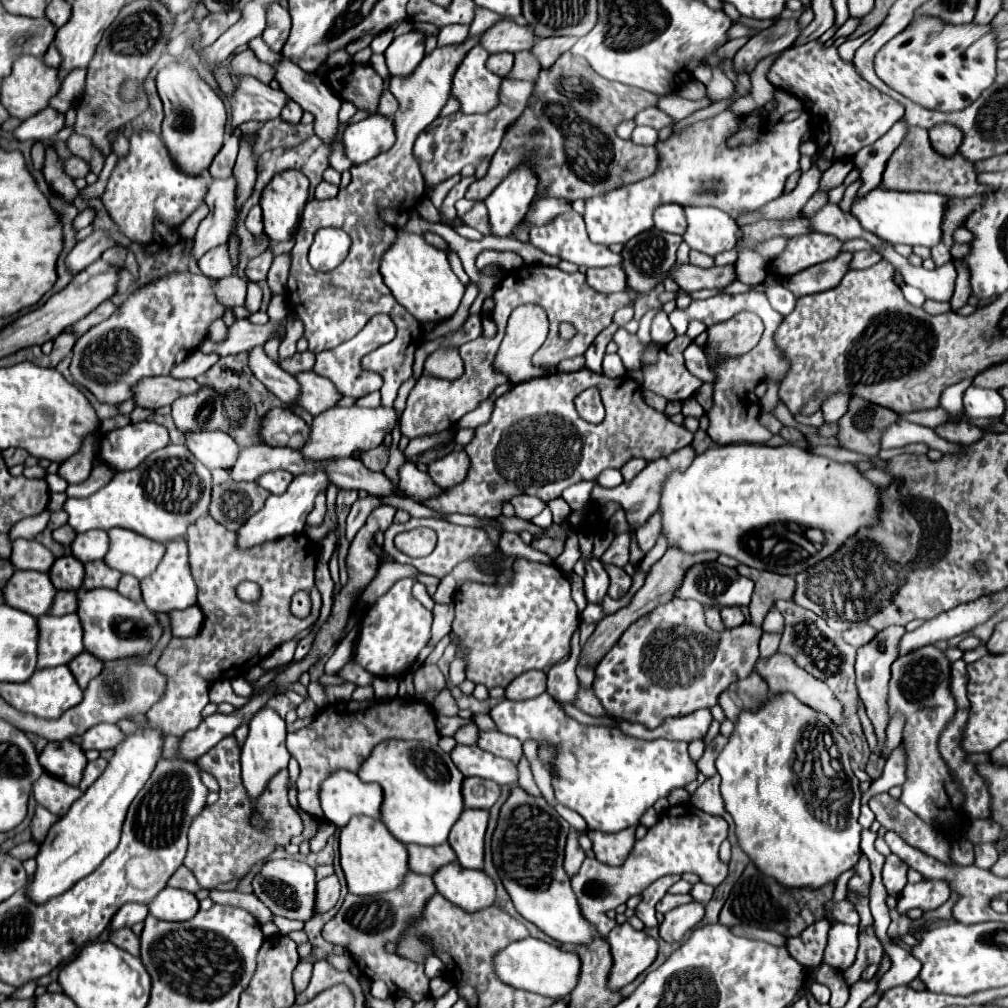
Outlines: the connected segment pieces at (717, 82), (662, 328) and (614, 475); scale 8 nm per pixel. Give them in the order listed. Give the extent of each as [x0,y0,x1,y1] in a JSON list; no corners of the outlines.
[[707,68,735,102],[651,310,675,344],[595,470,623,488]]

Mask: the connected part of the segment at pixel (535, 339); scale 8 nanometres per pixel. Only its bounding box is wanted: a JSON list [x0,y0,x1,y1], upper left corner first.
[495,306,549,384]

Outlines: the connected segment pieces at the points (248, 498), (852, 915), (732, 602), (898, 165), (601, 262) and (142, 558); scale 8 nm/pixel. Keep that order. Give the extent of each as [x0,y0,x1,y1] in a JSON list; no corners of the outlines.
[[209,482,269,532],[825,900,859,924],[677,562,753,606],[881,126,993,198],[529,210,621,268],[103,528,167,580]]

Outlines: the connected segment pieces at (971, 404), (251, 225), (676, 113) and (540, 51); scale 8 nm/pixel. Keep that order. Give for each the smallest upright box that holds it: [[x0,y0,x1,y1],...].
[[963,386,1005,418],[247,206,263,234],[657,94,711,122],[531,36,577,68]]

